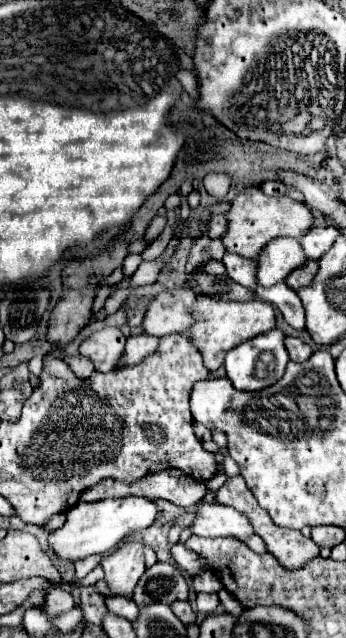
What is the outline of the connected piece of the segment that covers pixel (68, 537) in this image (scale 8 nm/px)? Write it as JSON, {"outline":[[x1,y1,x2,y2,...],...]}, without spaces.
{"outline":[[124,496,124,498,106,498,100,502,76,502,66,512,66,524,52,532,50,548,64,560,76,562,92,554,110,552,114,546,124,542,130,534,150,528,156,520,158,506,154,500,142,496]]}

